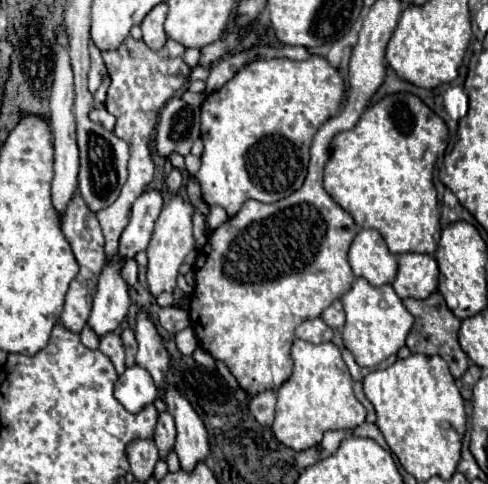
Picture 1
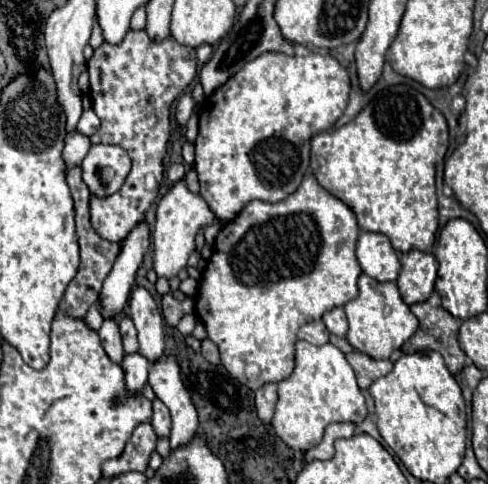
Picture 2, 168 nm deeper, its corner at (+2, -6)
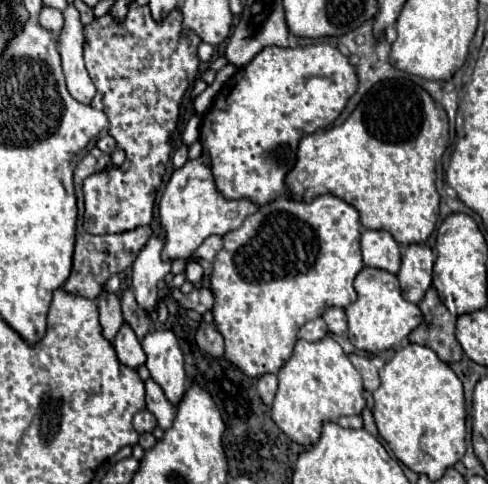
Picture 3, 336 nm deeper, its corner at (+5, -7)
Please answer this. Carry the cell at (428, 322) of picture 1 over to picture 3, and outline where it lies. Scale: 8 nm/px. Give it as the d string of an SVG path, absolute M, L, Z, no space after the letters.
M430 287L418 305L424 313L424 321L410 333L410 341L426 345L446 363L456 363L462 359L462 347L456 341L456 317L440 301L434 287Z

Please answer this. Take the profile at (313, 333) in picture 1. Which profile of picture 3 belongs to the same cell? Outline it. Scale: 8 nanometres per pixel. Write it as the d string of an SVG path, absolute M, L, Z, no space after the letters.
M318 317L318 319L308 321L308 323L298 331L298 337L300 337L300 339L306 339L306 341L318 341L318 339L322 339L326 333L328 333L328 325L324 323L322 317Z

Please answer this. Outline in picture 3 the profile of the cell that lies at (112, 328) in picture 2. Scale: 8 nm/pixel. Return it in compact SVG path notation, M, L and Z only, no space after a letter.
M102 289L102 293L98 295L98 307L100 307L100 323L104 329L104 337L112 341L116 337L116 331L124 323L124 317L120 311L120 297L116 293Z

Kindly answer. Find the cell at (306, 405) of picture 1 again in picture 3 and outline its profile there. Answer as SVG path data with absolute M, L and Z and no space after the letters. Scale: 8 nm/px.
M330 335L314 343L298 339L292 357L278 371L278 381L280 383L278 383L278 393L272 405L272 419L292 441L304 447L312 447L318 441L324 421L336 421L342 415L360 415L362 409L366 407L366 401L362 397L362 391L364 391L362 375L354 369L354 365L350 363L342 347Z

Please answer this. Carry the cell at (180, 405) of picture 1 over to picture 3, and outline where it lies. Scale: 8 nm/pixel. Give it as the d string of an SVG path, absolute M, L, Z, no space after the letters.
M170 329L150 331L142 339L142 347L148 357L146 367L150 377L164 389L166 397L178 405L186 391L184 357L178 345L178 337Z

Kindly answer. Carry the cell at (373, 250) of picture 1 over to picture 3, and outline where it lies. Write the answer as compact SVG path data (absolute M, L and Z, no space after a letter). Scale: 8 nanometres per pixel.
M362 231L362 257L368 267L398 273L400 245L388 231Z

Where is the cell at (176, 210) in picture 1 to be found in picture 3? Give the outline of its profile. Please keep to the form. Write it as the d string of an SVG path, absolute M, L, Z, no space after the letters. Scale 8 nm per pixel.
M202 153L196 159L188 159L180 169L176 169L166 185L166 191L160 199L160 223L164 227L164 237L166 237L166 245L162 249L162 259L186 259L190 257L198 245L210 237L210 235L226 235L228 231L234 231L242 225L242 221L252 215L254 211L258 211L260 205L256 205L250 199L226 199L218 189L216 189L216 181L212 175L212 167L210 167L210 159L206 153Z

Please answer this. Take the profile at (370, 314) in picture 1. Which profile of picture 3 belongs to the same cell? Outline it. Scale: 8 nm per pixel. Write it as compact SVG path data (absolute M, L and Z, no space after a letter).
M364 267L354 279L354 289L358 293L358 299L346 307L346 317L348 339L356 349L370 353L382 353L386 349L392 349L394 345L404 341L424 319L420 307L402 297L398 277L388 271Z

